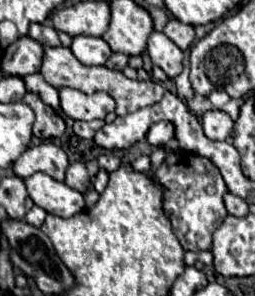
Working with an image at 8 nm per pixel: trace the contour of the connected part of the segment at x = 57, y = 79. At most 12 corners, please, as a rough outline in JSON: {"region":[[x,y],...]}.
{"region":[[47,47],[41,75],[53,87],[103,91],[127,115],[161,101],[165,87],[83,65],[69,47]]}

